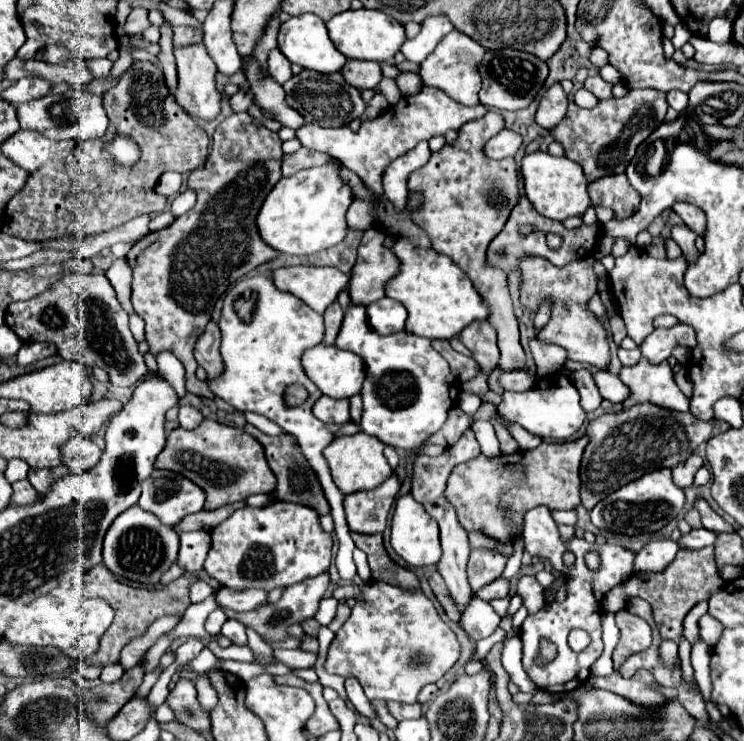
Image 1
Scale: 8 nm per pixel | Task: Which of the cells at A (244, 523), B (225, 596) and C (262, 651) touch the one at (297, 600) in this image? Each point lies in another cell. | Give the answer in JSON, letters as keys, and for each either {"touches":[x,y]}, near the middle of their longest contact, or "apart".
{"A":{"touches":[305,579]},"B":{"touches":[241,611]},"C":{"touches":[257,633]}}

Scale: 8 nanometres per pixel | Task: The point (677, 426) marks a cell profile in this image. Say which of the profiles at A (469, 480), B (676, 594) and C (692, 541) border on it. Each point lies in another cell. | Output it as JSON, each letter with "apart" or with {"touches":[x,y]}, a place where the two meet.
{"A":{"touches":[579,468]},"B":"apart","C":"apart"}

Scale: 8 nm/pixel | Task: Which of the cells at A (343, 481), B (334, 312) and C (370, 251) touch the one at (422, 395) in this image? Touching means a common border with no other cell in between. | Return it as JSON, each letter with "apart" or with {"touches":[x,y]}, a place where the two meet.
{"A":{"touches":[374,436]},"B":{"touches":[340,327]},"C":{"touches":[358,304]}}

